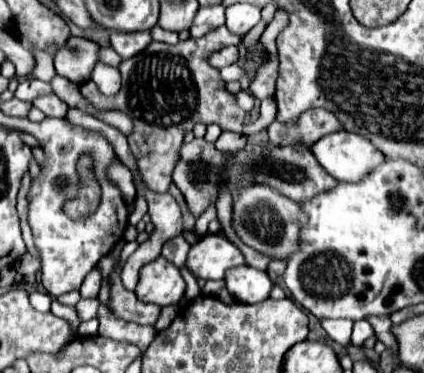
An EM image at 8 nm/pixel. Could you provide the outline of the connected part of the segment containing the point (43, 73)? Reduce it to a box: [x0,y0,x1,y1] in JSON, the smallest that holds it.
[17,49,56,83]

